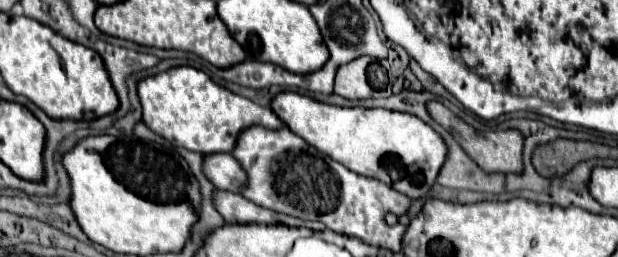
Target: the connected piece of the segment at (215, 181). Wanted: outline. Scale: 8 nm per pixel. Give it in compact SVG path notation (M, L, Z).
M206 155L204 157L204 175L216 189L240 193L246 185L246 173L240 163L228 155Z

